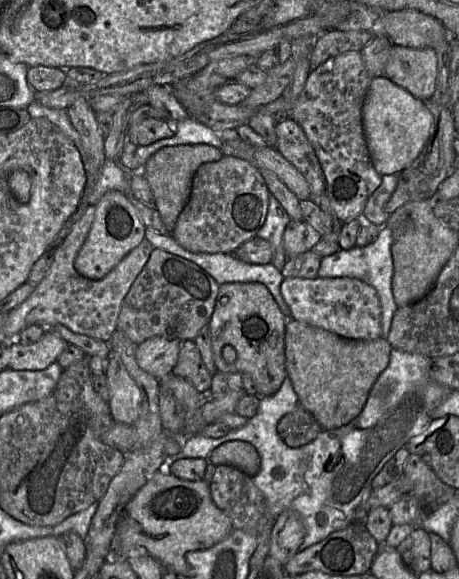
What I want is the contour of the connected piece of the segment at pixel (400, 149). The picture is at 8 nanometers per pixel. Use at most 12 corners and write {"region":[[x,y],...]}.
{"region":[[373,78],[362,123],[375,170],[399,175],[426,145],[422,100]]}

